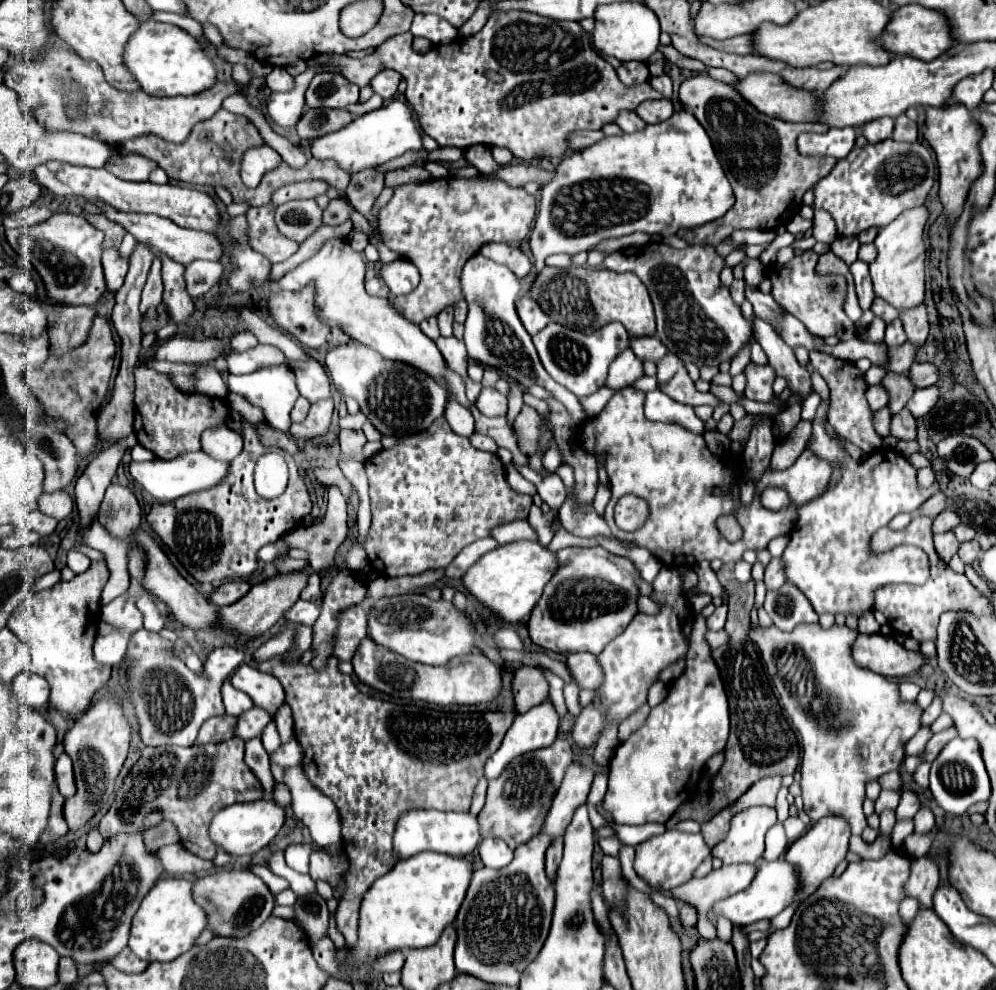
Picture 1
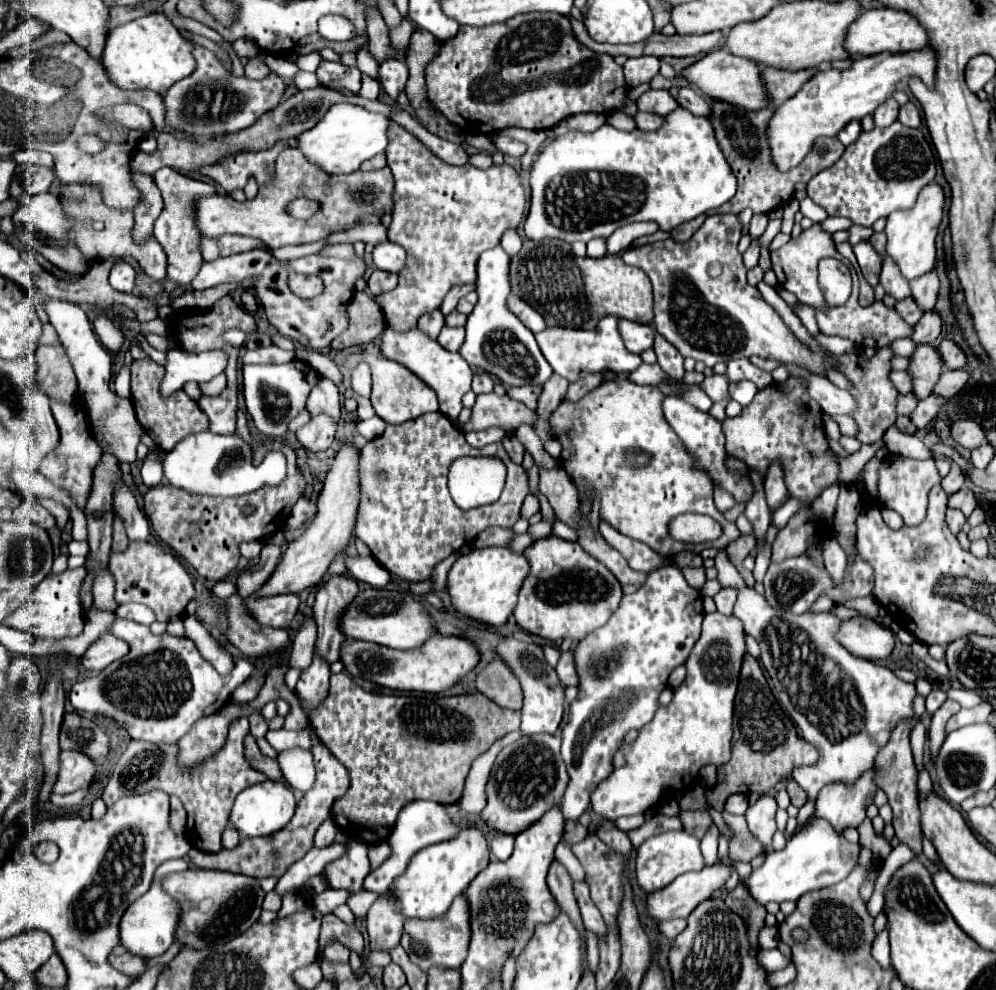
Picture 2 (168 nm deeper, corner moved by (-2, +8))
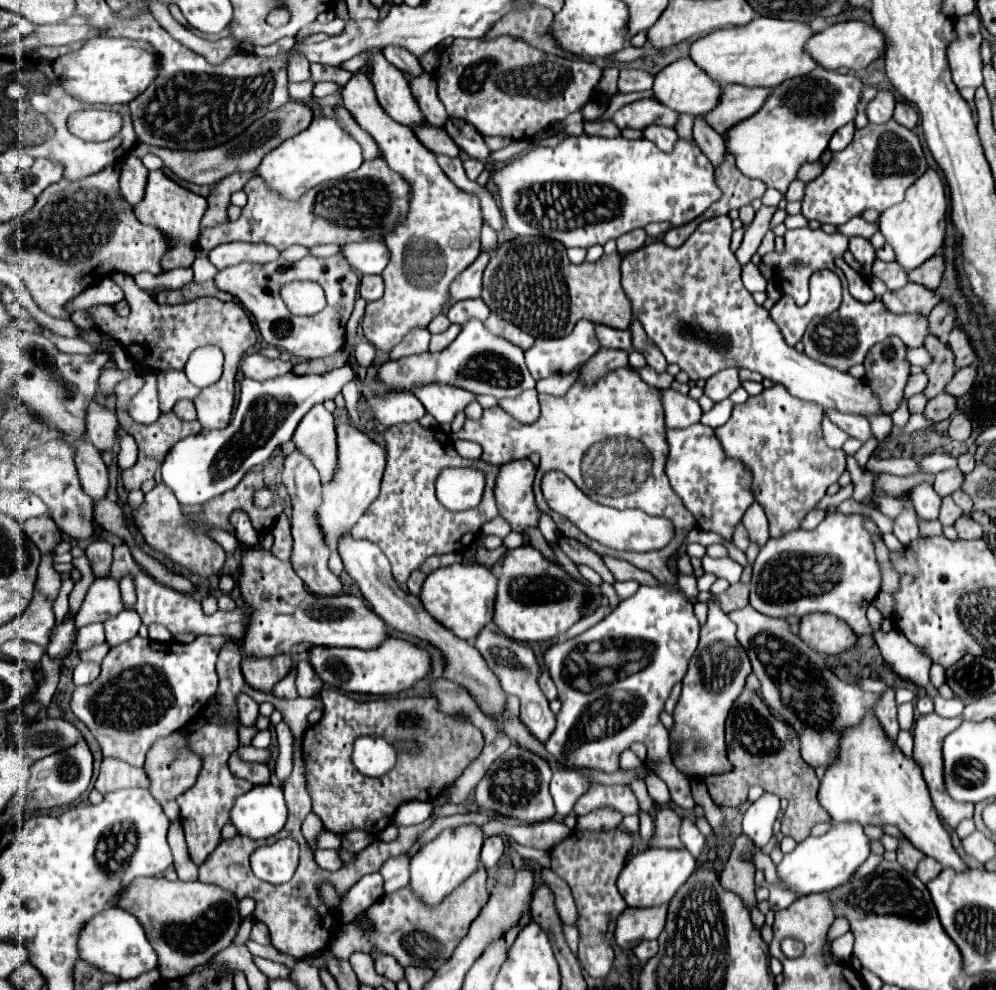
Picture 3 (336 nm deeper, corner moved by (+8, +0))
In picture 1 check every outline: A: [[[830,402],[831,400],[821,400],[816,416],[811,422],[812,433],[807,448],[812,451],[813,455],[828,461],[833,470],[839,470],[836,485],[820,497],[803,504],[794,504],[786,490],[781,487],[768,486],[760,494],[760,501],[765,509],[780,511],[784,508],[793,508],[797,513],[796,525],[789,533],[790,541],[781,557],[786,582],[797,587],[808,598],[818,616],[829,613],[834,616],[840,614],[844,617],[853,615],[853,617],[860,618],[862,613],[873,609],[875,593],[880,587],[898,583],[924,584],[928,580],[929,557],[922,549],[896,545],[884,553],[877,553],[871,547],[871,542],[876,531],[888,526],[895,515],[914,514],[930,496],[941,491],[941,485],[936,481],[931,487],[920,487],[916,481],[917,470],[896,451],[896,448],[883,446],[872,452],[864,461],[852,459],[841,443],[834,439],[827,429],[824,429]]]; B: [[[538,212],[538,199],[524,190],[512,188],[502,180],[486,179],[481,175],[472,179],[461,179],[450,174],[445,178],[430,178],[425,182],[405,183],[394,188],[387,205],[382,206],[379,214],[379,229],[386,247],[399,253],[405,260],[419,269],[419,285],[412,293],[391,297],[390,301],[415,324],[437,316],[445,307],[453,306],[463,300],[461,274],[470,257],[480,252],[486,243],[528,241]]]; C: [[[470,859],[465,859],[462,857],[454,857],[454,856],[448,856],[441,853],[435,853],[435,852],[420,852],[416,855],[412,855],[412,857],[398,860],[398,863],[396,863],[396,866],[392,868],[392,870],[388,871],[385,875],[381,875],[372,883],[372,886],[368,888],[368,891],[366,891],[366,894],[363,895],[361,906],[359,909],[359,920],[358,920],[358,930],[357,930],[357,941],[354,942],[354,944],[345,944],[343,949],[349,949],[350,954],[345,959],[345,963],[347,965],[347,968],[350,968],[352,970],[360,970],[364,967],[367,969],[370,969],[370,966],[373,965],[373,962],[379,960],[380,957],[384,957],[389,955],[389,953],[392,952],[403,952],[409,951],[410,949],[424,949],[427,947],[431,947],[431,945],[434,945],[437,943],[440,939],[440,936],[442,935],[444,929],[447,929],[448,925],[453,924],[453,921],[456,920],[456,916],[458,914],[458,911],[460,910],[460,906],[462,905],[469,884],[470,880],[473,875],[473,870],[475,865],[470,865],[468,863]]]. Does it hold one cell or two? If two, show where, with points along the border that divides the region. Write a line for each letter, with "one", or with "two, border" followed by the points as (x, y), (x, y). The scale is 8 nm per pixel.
A: one
B: one
C: one

